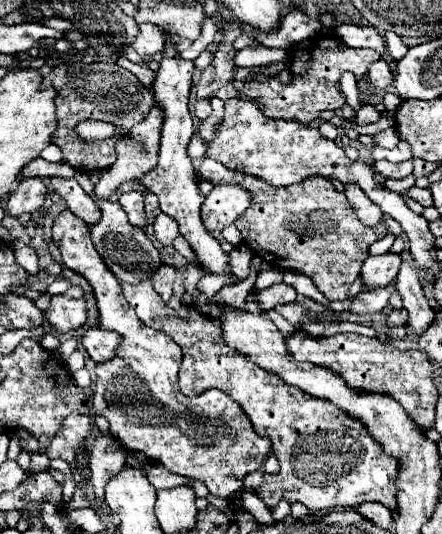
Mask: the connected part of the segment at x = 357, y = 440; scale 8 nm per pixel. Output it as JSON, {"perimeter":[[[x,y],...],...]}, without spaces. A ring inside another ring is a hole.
{"perimeter":[[[151,281],[137,285],[123,283],[123,295],[145,325],[167,333],[183,349],[183,365],[179,369],[183,395],[195,397],[207,389],[221,389],[243,407],[255,429],[271,439],[281,469],[277,475],[265,473],[257,491],[267,507],[275,507],[279,499],[287,499],[289,503],[301,501],[309,511],[357,507],[365,501],[377,501],[395,509],[395,475],[399,463],[381,453],[381,445],[371,439],[363,423],[353,421],[327,401],[287,385],[275,373],[261,369],[227,347],[217,319],[203,315],[193,305],[181,305],[177,311],[169,309],[159,293],[155,293]]]}

